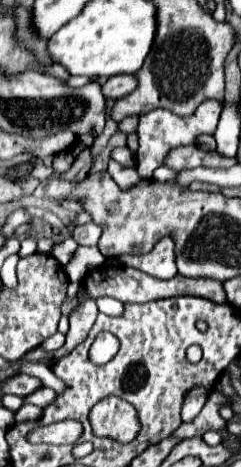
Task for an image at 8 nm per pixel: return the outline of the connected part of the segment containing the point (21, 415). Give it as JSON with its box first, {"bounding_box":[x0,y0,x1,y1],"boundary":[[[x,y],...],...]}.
{"bounding_box":[16,403,42,423],"boundary":[[[24,403],[18,411],[16,411],[16,423],[22,423],[22,421],[34,421],[34,419],[40,419],[42,417],[42,409],[36,407],[36,405],[30,405],[30,403]]]}

